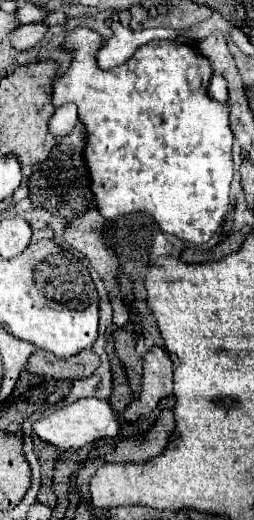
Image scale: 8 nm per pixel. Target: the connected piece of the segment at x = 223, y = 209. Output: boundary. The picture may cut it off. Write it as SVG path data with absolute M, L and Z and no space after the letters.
M86 26L70 30L60 48L72 56L72 62L52 90L54 108L74 102L78 106L78 118L86 126L84 160L90 170L92 192L100 214L104 218L116 218L130 212L144 212L154 218L164 234L172 234L194 246L206 244L230 212L230 182L234 174L230 108L226 102L218 102L206 94L212 78L210 62L196 46L160 40L136 48L124 66L102 70L96 56L104 42L96 30Z

